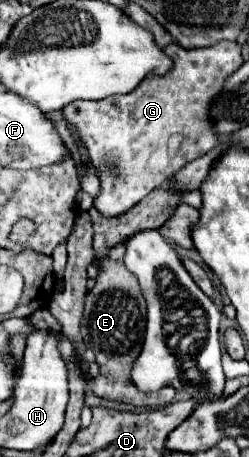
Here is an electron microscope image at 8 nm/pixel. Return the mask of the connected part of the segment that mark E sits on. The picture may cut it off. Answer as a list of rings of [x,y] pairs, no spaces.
[[[122,244],[114,246],[110,250],[110,256],[106,256],[100,266],[100,274],[96,278],[96,286],[88,292],[86,308],[84,308],[84,322],[80,324],[80,334],[96,354],[96,362],[100,366],[100,374],[92,378],[86,384],[86,394],[92,392],[100,398],[124,402],[132,406],[148,406],[148,404],[170,404],[174,400],[176,390],[166,388],[166,392],[140,392],[130,382],[130,370],[134,360],[140,354],[142,340],[144,340],[144,328],[146,328],[146,302],[142,298],[140,286],[136,276],[128,272],[128,268],[122,262],[124,248]]]

